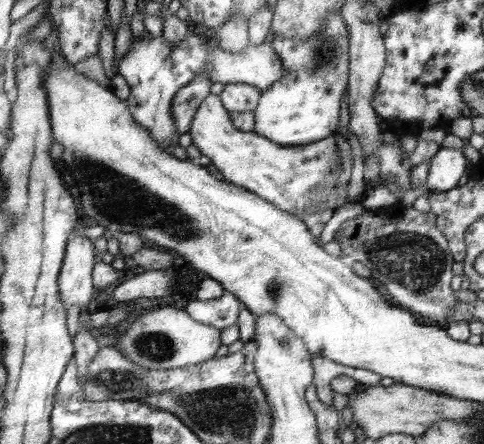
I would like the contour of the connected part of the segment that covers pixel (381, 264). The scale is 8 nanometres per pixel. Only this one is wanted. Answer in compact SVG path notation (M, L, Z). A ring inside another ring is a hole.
M395 200L395 206L383 206L359 214L357 217L344 221L339 231L335 233L334 240L341 246L341 252L351 261L359 262L371 270L371 277L379 280L379 284L385 286L393 300L401 308L408 308L411 312L417 312L428 322L443 322L443 316L449 308L449 302L455 300L455 292L451 290L451 258L450 249L447 248L447 238L444 233L437 230L435 214L431 211L419 212L411 206L401 204L401 200Z

